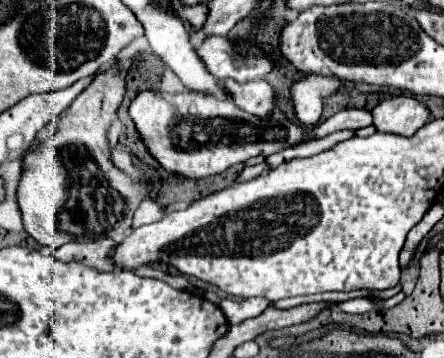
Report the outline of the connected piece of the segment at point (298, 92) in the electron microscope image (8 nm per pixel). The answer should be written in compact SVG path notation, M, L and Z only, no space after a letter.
M307 74L299 82L291 84L289 102L297 120L305 126L317 124L325 100L337 94L341 88L345 88L341 80L321 74Z

